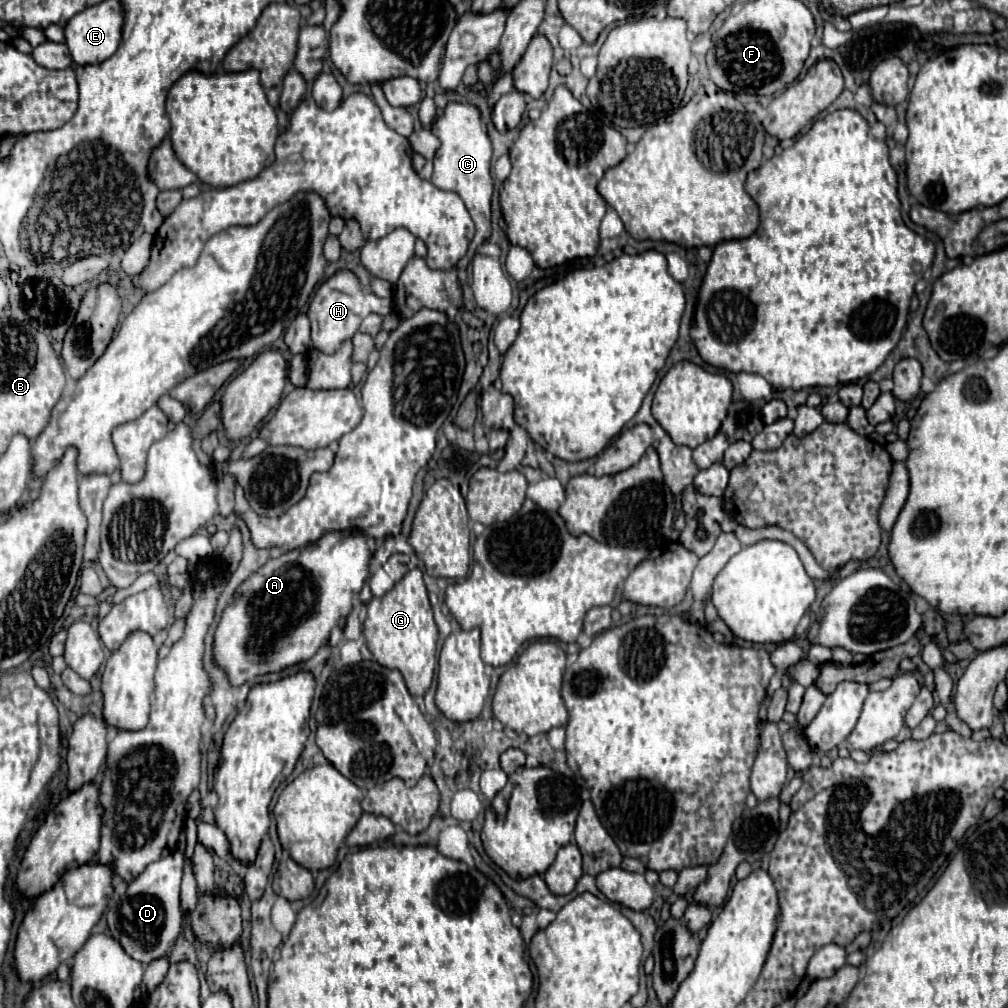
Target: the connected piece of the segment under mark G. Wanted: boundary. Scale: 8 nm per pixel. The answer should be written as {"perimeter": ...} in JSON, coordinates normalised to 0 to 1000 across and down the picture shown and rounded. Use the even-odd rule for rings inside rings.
{"perimeter":[[[415,563],[407,565],[385,589],[379,593],[369,593],[363,605],[365,609],[359,627],[371,655],[381,663],[395,663],[401,671],[405,687],[409,690],[421,690],[431,673],[435,623],[429,613],[419,567]]]}

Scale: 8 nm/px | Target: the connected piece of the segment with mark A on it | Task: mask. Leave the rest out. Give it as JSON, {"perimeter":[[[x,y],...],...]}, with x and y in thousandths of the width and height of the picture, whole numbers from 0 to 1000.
{"perimeter":[[[323,528],[313,540],[306,540],[266,556],[258,565],[238,579],[230,597],[222,603],[212,627],[212,659],[224,667],[230,681],[240,681],[248,673],[280,667],[282,663],[308,655],[313,645],[325,637],[329,623],[335,621],[335,615],[347,609],[349,591],[355,591],[365,571],[365,558],[365,534],[353,528]]]}

